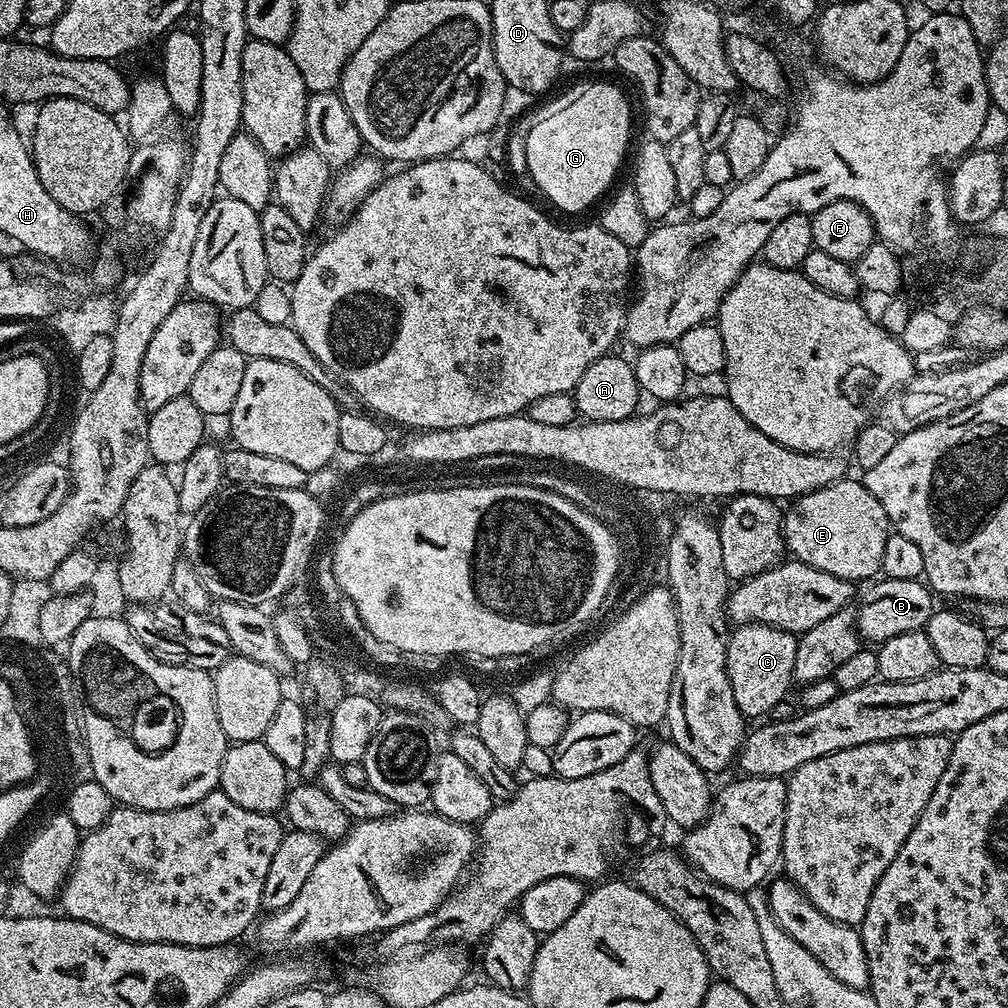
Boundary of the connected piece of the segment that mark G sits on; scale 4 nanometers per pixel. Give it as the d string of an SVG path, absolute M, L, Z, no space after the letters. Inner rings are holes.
M592 84L569 104L549 116L541 115L538 126L530 130L526 138L528 176L554 207L580 212L613 187L612 179L628 152L631 136L632 108L623 90L612 84Z

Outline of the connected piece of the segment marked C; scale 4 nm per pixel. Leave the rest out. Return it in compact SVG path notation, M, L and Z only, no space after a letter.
M742 624L731 629L726 666L734 702L738 702L738 710L745 718L767 717L774 705L789 695L788 687L794 684L796 641L793 633L769 624Z

